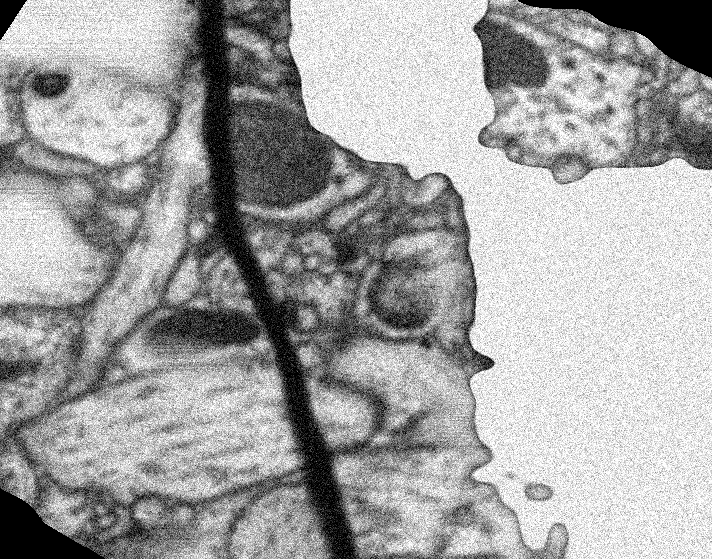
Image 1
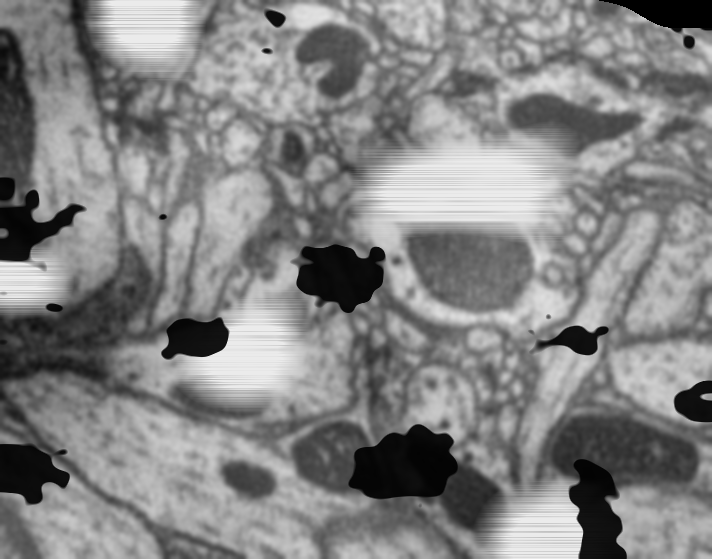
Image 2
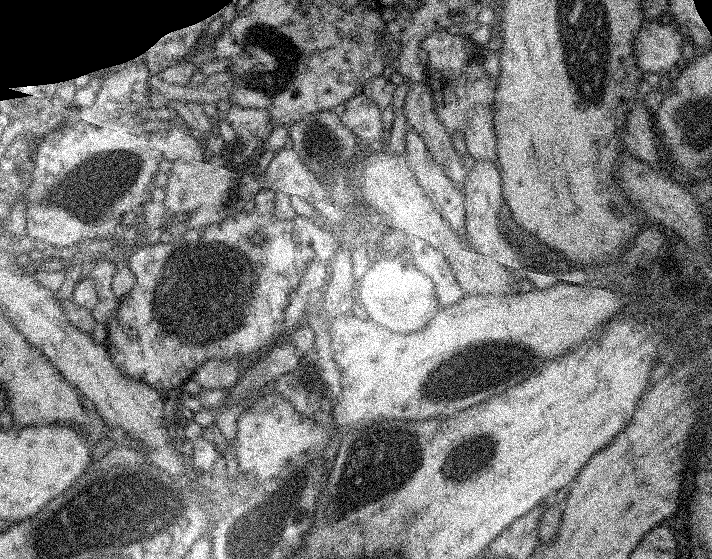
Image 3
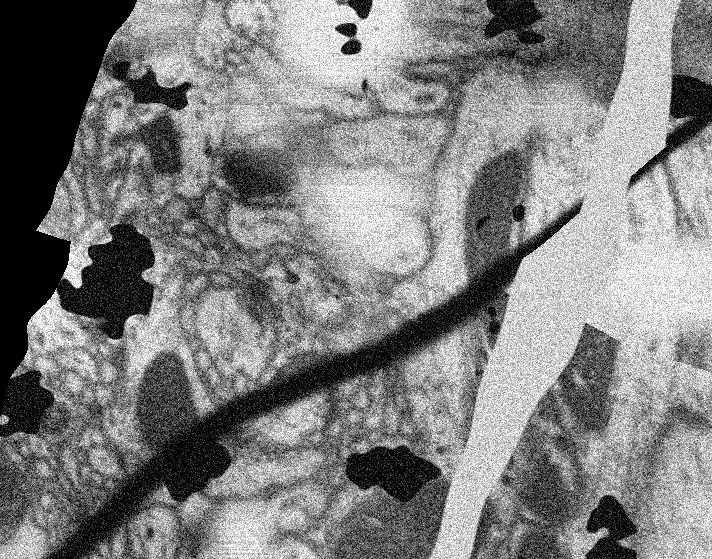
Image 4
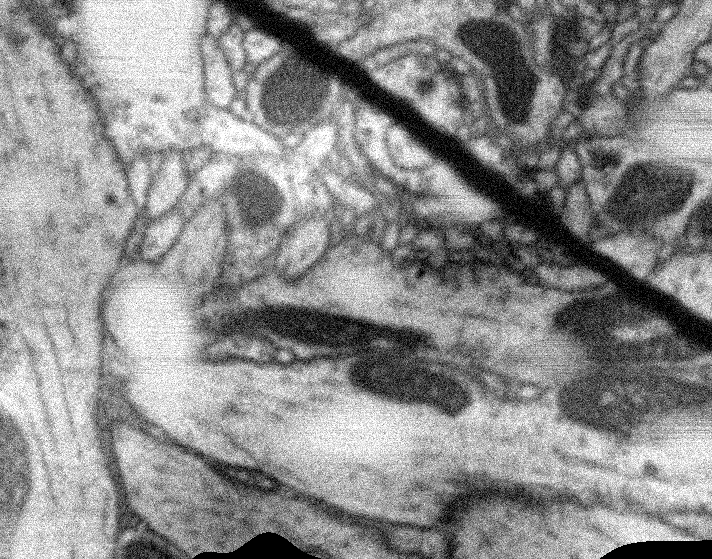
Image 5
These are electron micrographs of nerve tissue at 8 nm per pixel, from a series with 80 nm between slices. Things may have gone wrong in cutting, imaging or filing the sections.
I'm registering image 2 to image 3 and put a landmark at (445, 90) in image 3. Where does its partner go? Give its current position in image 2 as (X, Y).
(157, 135)

